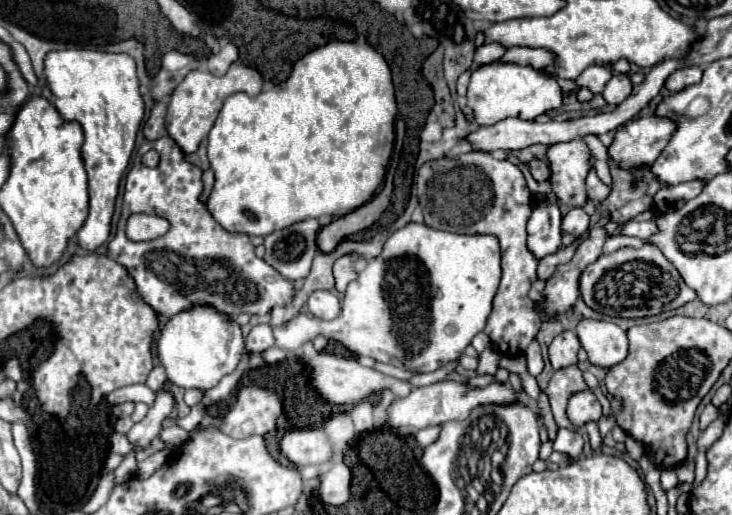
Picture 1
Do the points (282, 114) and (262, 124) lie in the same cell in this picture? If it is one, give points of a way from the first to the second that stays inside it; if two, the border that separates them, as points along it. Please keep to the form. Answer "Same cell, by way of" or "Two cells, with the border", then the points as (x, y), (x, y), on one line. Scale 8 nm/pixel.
Same cell, by way of (272, 121)

